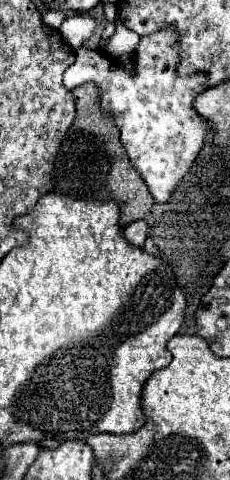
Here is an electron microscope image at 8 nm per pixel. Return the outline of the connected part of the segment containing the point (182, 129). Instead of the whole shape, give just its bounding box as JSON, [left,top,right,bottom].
[64,26,210,202]

